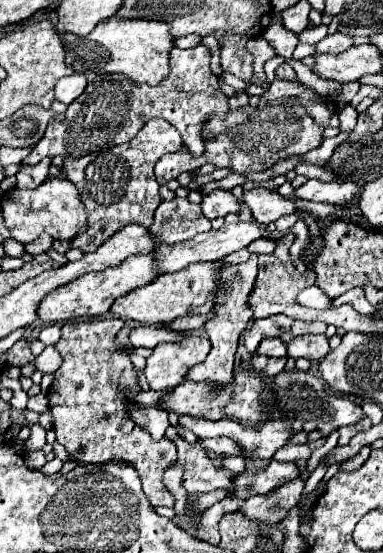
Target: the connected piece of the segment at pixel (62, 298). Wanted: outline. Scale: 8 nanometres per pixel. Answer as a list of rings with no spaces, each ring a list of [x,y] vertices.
[[[154,253],[136,255],[136,257],[128,257],[128,261],[124,261],[118,267],[104,269],[100,273],[82,275],[80,279],[76,279],[76,281],[64,285],[64,287],[58,287],[56,291],[48,293],[40,301],[40,305],[36,309],[36,315],[42,321],[42,325],[54,325],[54,323],[62,323],[62,321],[78,319],[78,317],[102,317],[102,315],[106,315],[110,311],[114,299],[130,293],[136,287],[148,285],[150,281],[156,279],[158,273],[154,269],[154,263],[156,263]]]

